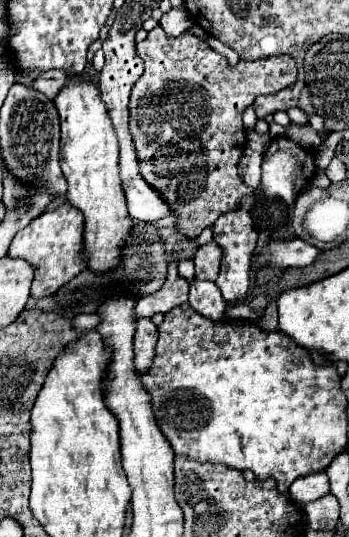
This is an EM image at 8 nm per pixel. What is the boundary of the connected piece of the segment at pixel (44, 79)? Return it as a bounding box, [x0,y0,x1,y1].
[33,70,67,100]

